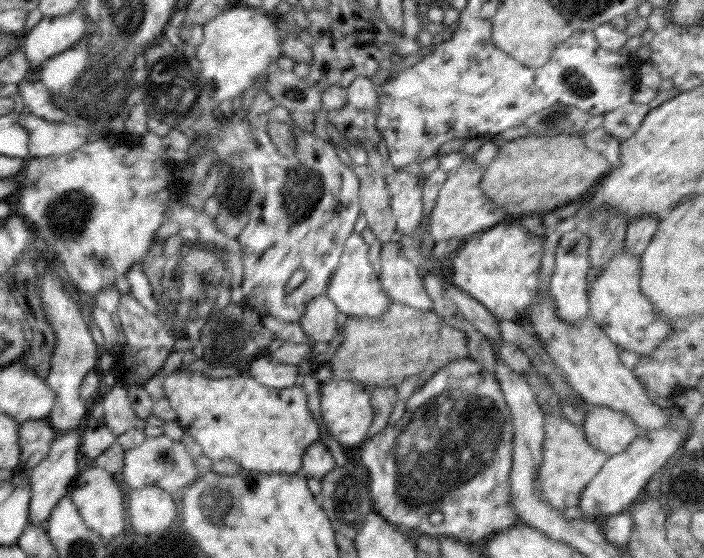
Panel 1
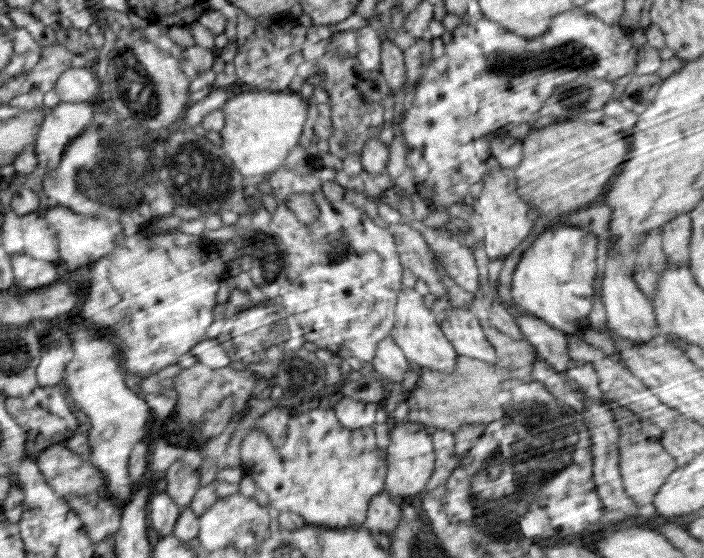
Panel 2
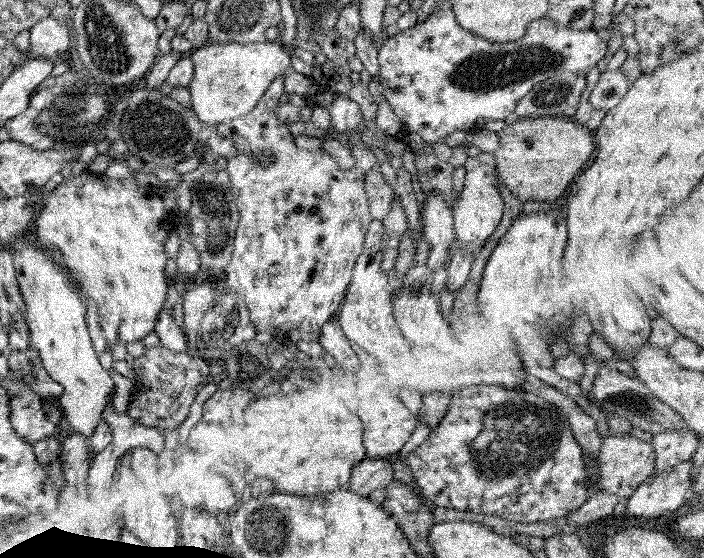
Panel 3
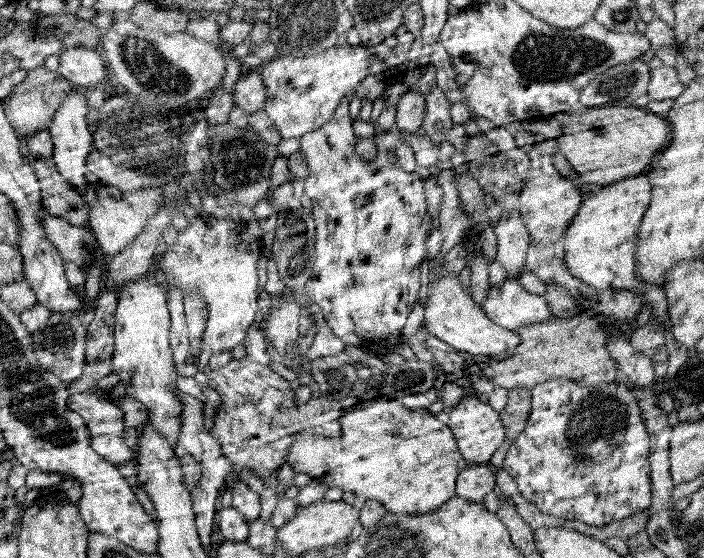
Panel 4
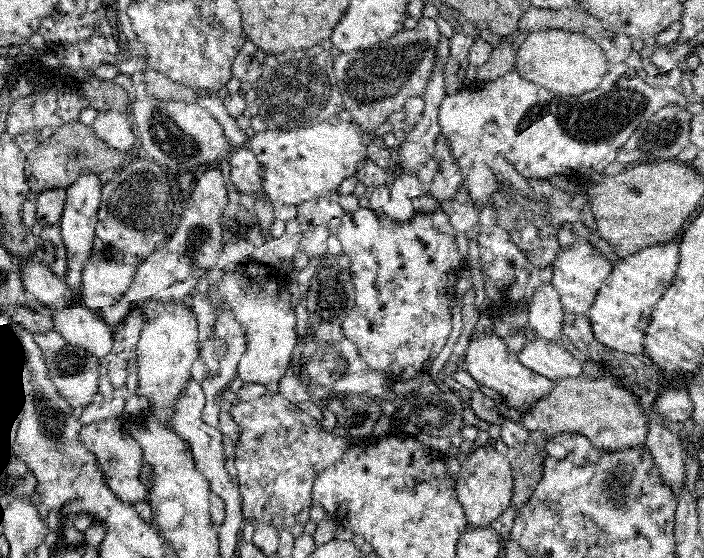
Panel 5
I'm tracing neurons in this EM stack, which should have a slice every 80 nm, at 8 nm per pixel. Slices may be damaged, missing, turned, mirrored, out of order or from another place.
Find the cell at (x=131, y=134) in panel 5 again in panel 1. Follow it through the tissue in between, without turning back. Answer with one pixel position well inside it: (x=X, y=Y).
(x=57, y=0)

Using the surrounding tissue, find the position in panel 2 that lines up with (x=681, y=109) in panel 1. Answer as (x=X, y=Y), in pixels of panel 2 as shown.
(x=693, y=75)

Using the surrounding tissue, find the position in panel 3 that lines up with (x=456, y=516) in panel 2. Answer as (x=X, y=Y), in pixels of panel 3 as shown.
(x=442, y=466)

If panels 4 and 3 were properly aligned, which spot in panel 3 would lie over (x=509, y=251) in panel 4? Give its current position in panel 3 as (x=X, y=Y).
(x=436, y=262)

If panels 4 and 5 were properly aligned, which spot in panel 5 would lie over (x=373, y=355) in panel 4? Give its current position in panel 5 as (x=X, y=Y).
(x=401, y=388)

